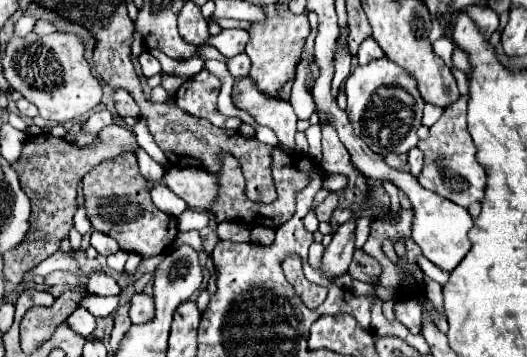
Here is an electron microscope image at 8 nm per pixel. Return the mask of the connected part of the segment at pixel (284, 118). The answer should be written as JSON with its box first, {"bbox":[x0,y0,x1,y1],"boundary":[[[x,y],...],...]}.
{"bbox":[232,75,298,149],"boundary":[[[248,75],[244,79],[234,79],[232,89],[240,91],[240,95],[236,95],[234,99],[234,105],[238,109],[248,111],[256,123],[270,127],[278,135],[278,141],[282,145],[288,145],[290,149],[294,149],[294,133],[296,133],[298,117],[288,101],[264,99],[264,95],[260,95],[260,91],[252,87],[252,81],[248,79]]]}

